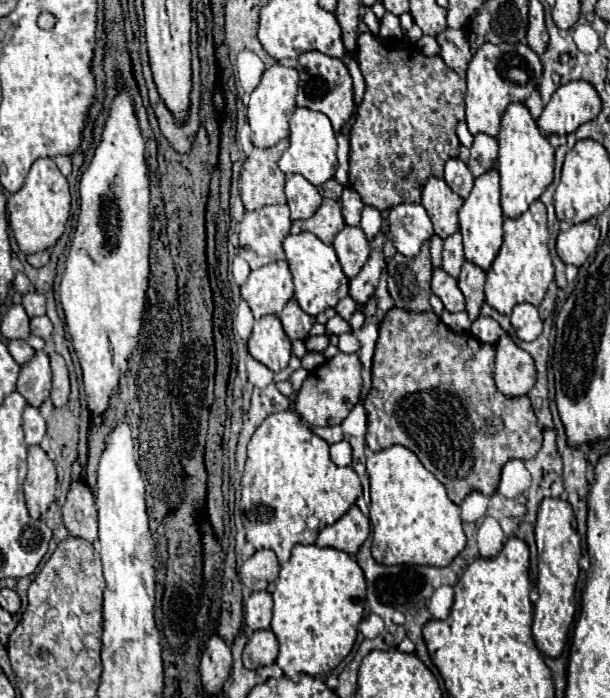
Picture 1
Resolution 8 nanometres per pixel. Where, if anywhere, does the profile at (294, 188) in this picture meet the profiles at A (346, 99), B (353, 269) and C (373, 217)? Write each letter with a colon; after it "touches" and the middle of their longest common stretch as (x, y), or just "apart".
A: apart
B: apart
C: apart

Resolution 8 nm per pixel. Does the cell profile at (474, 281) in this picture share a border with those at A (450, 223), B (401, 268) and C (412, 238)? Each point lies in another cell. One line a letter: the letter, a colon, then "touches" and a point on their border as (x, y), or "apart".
A: apart
B: apart
C: apart

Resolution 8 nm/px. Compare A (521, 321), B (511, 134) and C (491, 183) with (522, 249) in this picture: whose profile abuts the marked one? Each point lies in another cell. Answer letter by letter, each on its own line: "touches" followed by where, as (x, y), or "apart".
A: touches (521, 303)
B: touches (523, 211)
C: touches (500, 246)

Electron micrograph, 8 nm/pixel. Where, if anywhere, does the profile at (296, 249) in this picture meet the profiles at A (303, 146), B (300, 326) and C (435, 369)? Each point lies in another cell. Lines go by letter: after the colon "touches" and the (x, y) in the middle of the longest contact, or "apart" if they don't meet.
A: apart
B: touches (302, 308)
C: apart

